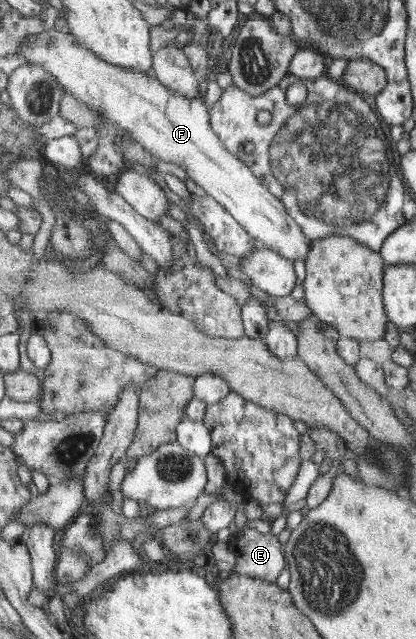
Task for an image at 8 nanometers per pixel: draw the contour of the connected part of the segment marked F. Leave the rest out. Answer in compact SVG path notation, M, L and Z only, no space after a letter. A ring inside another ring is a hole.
M67 30L45 31L29 39L29 43L20 44L18 56L24 57L27 63L36 68L49 72L66 93L72 93L88 109L108 117L123 129L126 129L137 142L139 142L149 153L158 158L161 165L166 162L177 164L187 173L187 176L195 181L207 195L219 200L239 220L247 232L254 237L259 244L279 253L284 259L291 262L307 261L313 242L303 232L302 225L286 210L286 204L273 195L267 186L254 171L239 156L233 155L223 145L218 133L212 126L210 109L201 102L200 98L187 98L178 91L169 89L155 74L124 68L99 57L89 48L84 48L75 41L75 37Z

